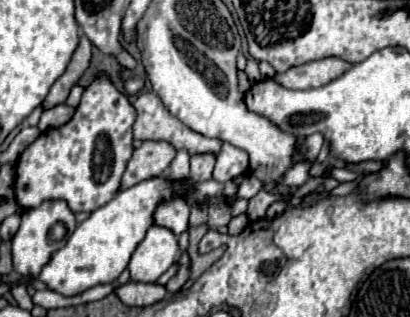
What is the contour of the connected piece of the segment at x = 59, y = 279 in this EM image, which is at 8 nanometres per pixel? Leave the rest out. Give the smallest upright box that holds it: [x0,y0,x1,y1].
[40,177,188,295]

